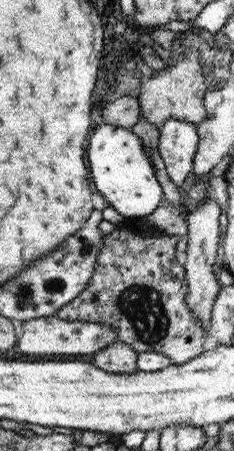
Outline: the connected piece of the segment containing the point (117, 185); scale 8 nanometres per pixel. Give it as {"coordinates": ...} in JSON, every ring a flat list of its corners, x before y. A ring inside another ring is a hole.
{"coordinates":[[103,124,89,138,88,168,98,192,126,219,149,216,164,199,164,192,155,178,151,158,145,154,137,134,124,127]]}

